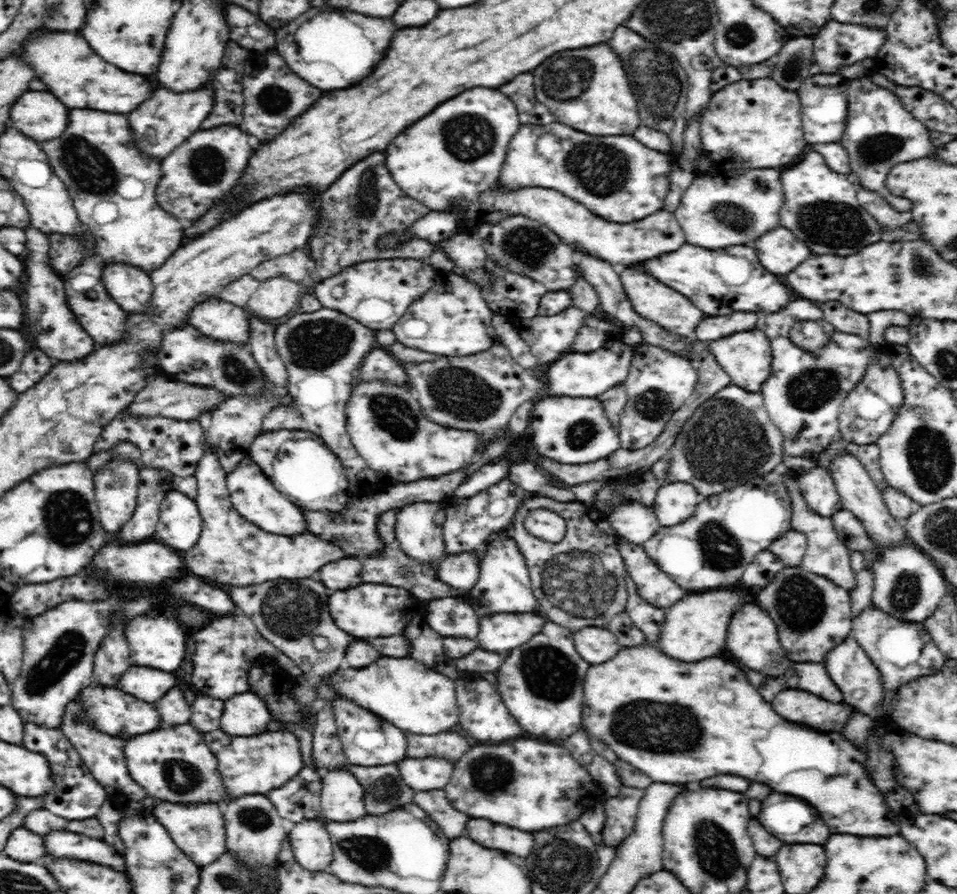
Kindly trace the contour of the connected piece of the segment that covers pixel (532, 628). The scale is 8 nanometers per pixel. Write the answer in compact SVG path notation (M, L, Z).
M498 612L479 617L480 647L490 652L510 652L520 644L526 644L542 632L546 618L538 612Z

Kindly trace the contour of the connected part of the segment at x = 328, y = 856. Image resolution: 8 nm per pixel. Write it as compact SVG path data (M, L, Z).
M304 819L287 833L296 861L310 872L324 871L332 862L331 836L322 820Z

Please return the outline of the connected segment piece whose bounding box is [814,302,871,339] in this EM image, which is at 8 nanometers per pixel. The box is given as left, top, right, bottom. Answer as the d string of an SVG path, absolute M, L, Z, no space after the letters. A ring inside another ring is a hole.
M814 302L822 309L823 319L840 332L854 333L856 336L869 338L871 324L867 315L856 312L840 302Z

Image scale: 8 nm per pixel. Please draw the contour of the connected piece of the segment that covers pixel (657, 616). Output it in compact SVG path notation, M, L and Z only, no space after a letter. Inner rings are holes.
M628 573L625 582L627 583L628 594L625 611L630 615L634 625L647 636L648 640L656 641L658 634L660 634L660 626L662 626L662 622L664 622L666 609L658 609L642 599L642 597L636 593L636 586L634 586L634 581L630 579Z

